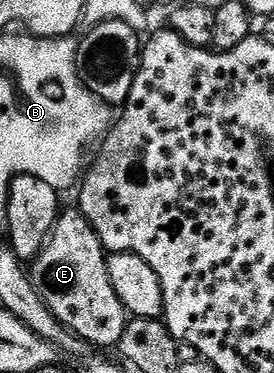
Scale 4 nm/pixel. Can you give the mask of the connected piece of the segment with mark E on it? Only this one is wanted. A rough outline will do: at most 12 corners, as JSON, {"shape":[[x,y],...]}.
{"shape":[[60,211],[29,275],[88,345],[114,349],[129,319],[108,253]]}

